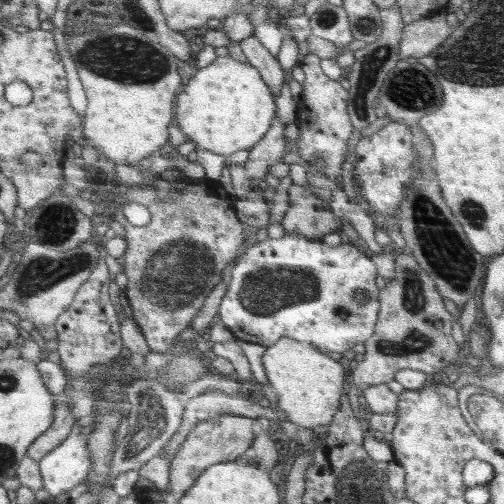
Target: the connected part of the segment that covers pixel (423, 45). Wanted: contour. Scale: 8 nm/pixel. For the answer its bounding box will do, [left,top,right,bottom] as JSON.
[399,13,453,59]

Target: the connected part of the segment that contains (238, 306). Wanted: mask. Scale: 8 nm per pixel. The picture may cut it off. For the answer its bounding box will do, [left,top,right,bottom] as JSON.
[217,233,382,353]

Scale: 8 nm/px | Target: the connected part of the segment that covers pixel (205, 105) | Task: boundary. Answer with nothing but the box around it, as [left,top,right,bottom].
[175,55,275,156]

